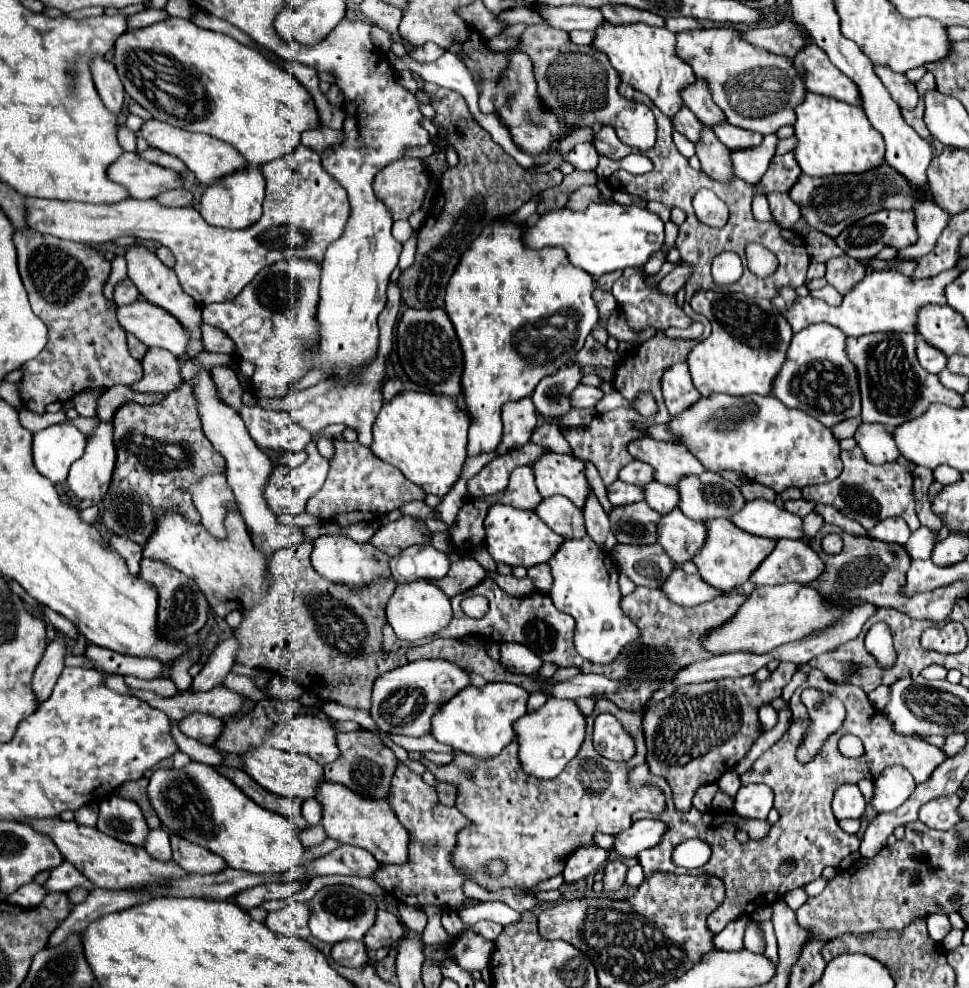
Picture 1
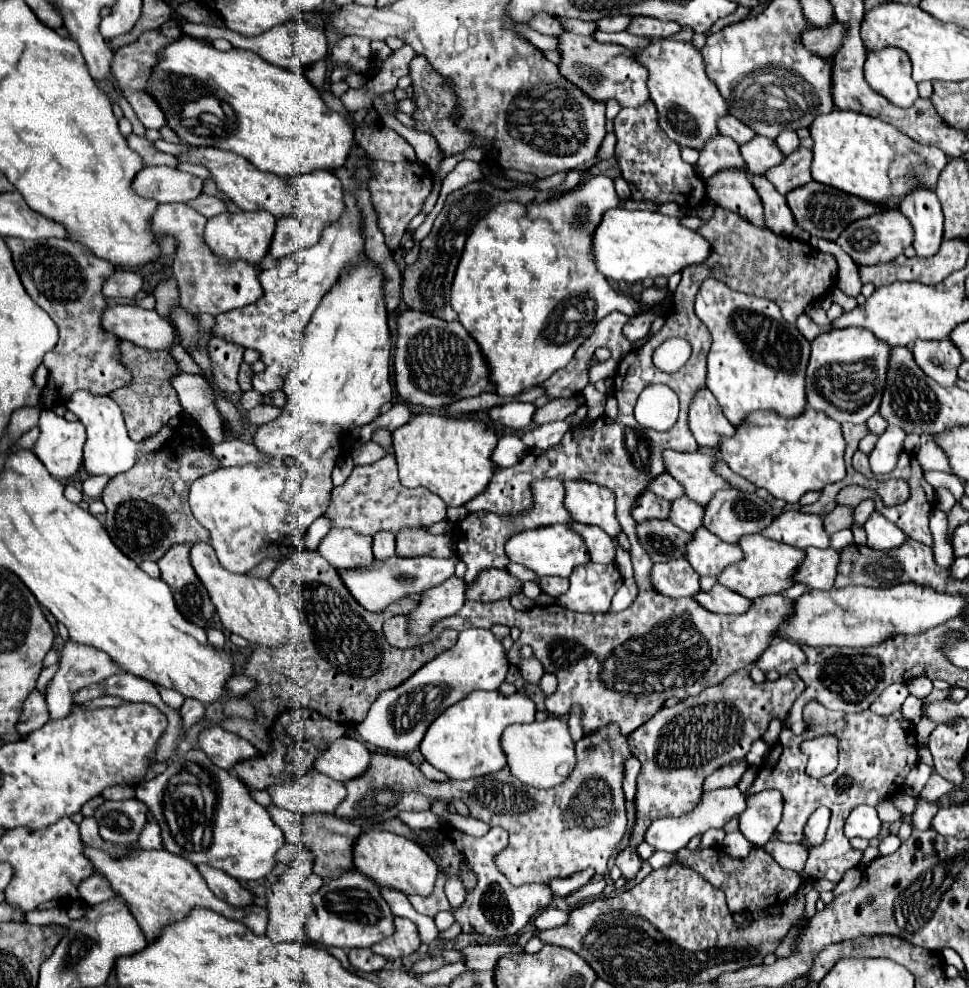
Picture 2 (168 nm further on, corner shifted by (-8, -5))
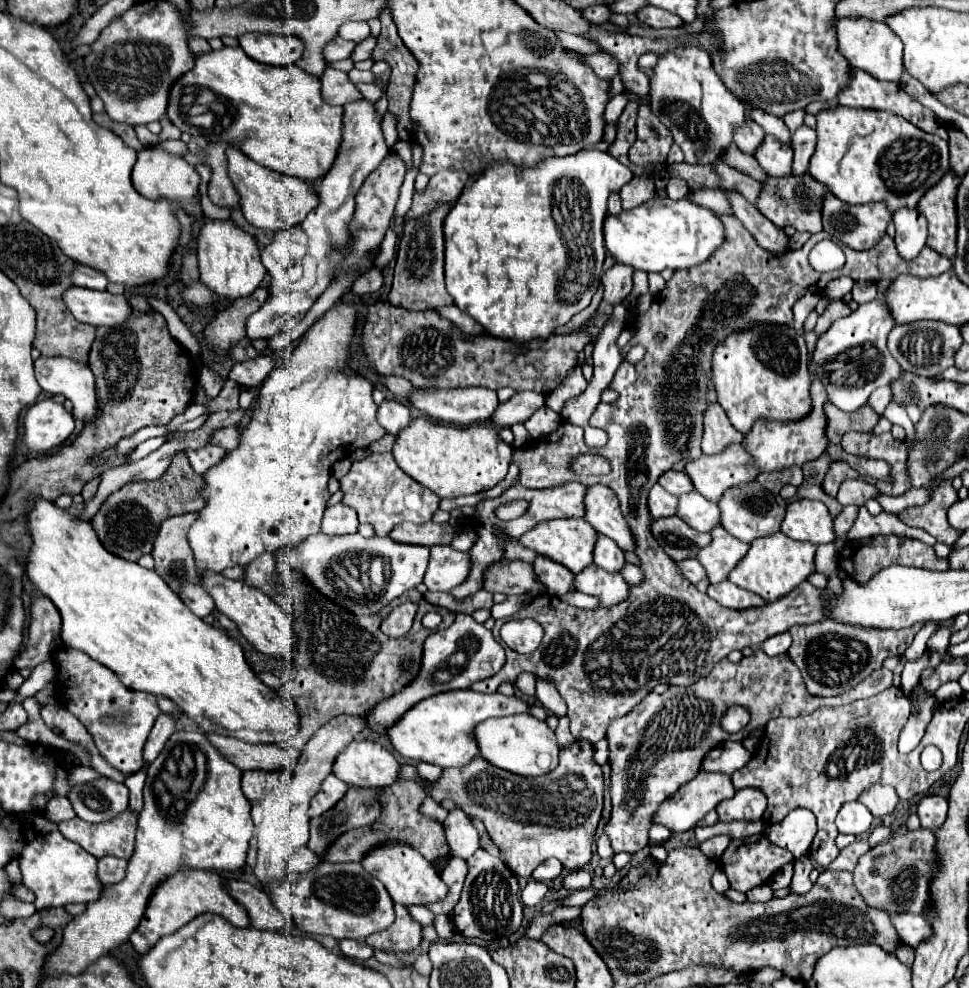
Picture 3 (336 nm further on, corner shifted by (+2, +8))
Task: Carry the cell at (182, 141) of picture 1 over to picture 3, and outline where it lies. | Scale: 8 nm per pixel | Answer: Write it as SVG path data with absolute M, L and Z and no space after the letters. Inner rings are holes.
M227 148L227 160L229 160L229 176L235 184L239 196L241 196L241 210L245 220L261 230L267 232L279 232L279 230L293 230L309 210L313 210L319 204L319 194L309 188L307 182L301 182L299 178L289 178L285 174L277 174L275 170L269 170L265 166L259 166L251 158L245 158L237 148Z

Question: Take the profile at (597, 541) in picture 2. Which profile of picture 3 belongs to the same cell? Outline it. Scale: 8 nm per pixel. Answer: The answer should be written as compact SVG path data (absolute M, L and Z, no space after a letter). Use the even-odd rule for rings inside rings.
M601 534L597 542L597 550L595 550L595 564L607 572L619 574L625 566L625 554L611 538Z

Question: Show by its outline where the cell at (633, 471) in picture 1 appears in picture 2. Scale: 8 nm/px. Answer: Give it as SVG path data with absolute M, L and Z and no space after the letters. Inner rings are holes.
M661 473L657 477L653 477L647 485L647 491L671 501L671 499L677 499L683 495L683 487L669 475L669 473Z

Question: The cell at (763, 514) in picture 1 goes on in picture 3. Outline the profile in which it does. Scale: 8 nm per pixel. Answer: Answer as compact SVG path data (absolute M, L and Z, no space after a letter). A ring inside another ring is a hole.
M795 498L793 502L789 502L781 530L793 540L811 542L815 546L835 540L833 516L825 508L825 504L817 500Z

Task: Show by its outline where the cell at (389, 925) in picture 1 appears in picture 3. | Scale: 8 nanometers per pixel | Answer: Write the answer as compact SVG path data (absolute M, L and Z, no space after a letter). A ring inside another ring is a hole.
M395 904L395 912L397 912L397 920L393 922L393 926L383 932L371 934L365 942L371 948L391 952L391 954L413 952L423 940L421 924L417 920L413 920L411 914L407 912L407 908L401 904Z

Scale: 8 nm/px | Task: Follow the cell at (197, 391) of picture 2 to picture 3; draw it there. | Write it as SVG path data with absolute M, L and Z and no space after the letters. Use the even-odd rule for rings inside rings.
M221 428L221 430L217 430L213 434L211 442L221 446L223 450L231 452L231 450L235 450L239 446L239 438L241 438L241 432L237 428Z

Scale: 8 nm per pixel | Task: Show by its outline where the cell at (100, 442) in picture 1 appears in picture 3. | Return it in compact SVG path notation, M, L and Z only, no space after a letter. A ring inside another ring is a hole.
M41 356L39 360L35 360L35 376L45 394L63 394L73 402L73 416L77 420L85 424L95 418L95 378L87 364L63 356Z

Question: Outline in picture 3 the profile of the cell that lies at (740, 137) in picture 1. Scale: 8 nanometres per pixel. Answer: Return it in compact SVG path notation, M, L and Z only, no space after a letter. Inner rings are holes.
M765 136L765 142L761 144L761 150L757 150L755 158L761 164L761 168L773 178L793 176L793 170L791 170L793 150L787 148L783 142L777 142L777 138Z

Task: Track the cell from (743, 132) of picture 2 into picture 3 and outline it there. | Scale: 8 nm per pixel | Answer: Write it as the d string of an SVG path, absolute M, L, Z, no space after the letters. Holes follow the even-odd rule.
M747 120L747 124L741 126L741 130L737 130L735 144L741 152L753 156L757 152L757 148L761 146L763 138L765 138L765 132L757 124L753 124L753 120Z

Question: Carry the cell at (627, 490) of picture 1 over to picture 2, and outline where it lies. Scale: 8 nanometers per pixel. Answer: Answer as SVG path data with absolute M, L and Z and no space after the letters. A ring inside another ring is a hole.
M643 491L633 507L631 507L631 515L633 519L639 523L639 521L645 521L645 519L667 519L669 515L669 505L665 499L653 495L651 491Z

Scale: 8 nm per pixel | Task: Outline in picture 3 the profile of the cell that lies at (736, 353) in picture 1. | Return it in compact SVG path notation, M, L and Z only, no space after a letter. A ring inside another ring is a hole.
M761 324L749 328L741 334L731 334L721 342L713 354L713 382L719 396L719 404L727 412L731 424L741 432L749 434L757 420L781 420L793 422L801 420L811 412L811 374L809 374L809 354L805 348L803 334L793 326L769 326Z

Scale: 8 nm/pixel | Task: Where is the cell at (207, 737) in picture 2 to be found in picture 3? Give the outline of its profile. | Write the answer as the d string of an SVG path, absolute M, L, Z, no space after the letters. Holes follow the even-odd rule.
M205 734L209 742L225 754L225 758L239 766L241 770L295 770L301 750L281 748L281 746L253 746L247 742L237 742L235 738L225 738L221 734Z

